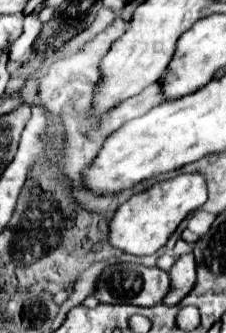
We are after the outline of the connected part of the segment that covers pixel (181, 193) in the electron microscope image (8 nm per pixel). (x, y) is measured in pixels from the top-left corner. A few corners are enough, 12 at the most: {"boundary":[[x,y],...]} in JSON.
{"boundary":[[199,173],[177,175],[115,211],[107,239],[157,253],[207,199]]}

